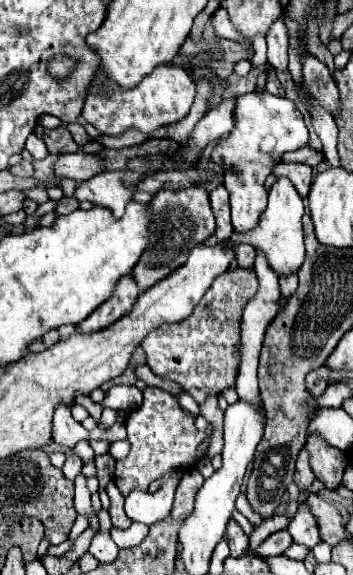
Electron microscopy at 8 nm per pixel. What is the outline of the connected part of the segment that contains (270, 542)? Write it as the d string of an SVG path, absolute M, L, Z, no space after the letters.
M278 530L274 534L270 534L258 548L248 548L248 552L252 552L254 556L260 558L272 558L272 556L280 556L284 554L284 550L290 546L290 534L288 530Z

